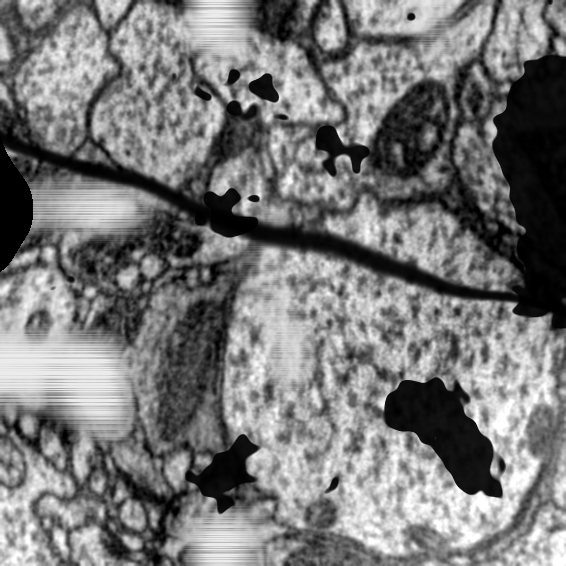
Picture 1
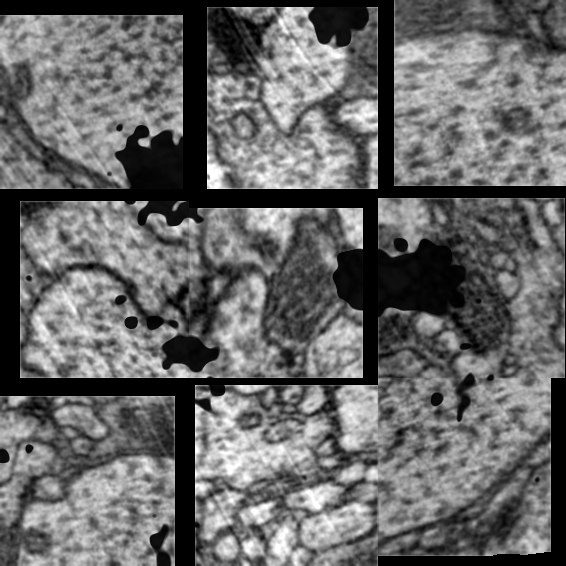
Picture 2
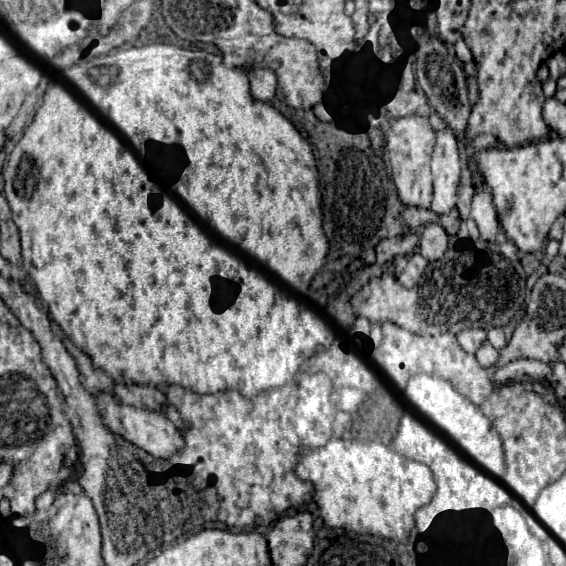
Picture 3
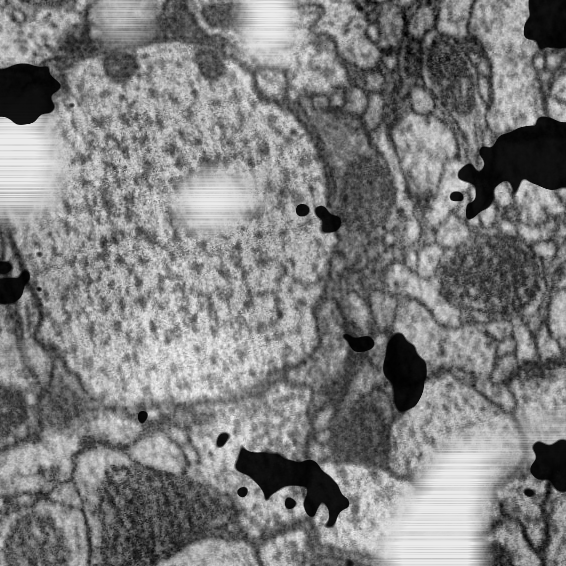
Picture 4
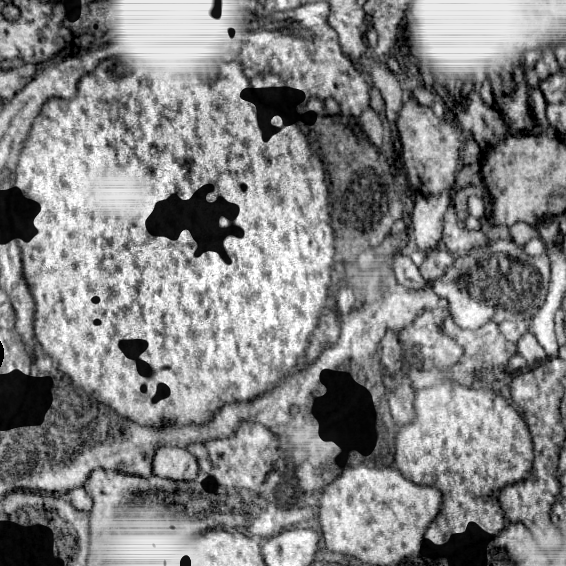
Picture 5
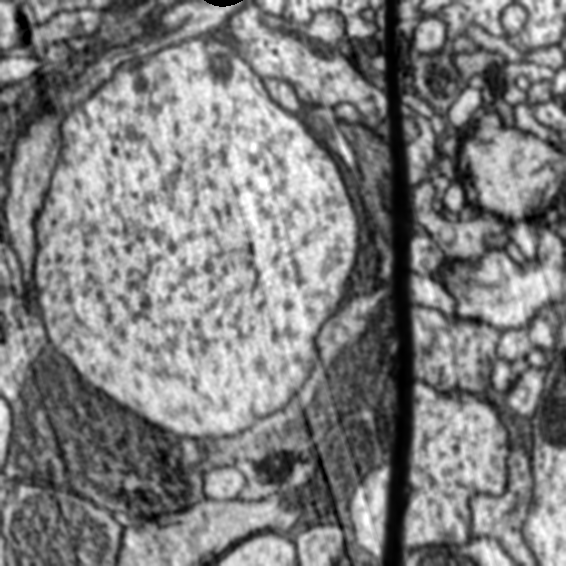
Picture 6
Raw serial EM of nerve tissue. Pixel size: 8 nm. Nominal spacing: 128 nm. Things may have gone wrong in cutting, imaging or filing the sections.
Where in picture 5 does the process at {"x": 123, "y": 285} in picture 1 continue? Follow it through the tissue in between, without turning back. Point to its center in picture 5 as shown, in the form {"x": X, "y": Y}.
{"x": 457, "y": 238}

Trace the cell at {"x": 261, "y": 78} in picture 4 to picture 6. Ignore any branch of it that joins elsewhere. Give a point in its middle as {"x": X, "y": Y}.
{"x": 282, "y": 92}

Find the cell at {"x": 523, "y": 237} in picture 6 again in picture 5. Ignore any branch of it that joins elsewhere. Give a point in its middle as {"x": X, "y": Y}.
{"x": 521, "y": 233}

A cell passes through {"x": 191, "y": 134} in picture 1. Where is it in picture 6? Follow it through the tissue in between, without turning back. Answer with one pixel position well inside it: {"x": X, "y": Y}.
{"x": 444, "y": 447}

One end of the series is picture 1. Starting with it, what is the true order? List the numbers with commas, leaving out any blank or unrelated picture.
1, 2, 3, 4, 5, 6

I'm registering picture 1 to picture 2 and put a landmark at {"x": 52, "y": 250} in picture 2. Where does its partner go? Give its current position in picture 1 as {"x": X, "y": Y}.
{"x": 69, "y": 149}

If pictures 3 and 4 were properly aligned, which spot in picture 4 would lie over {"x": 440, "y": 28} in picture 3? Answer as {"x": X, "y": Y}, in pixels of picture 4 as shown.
{"x": 445, "y": 23}

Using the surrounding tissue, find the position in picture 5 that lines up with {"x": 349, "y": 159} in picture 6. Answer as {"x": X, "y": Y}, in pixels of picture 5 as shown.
{"x": 328, "y": 161}

